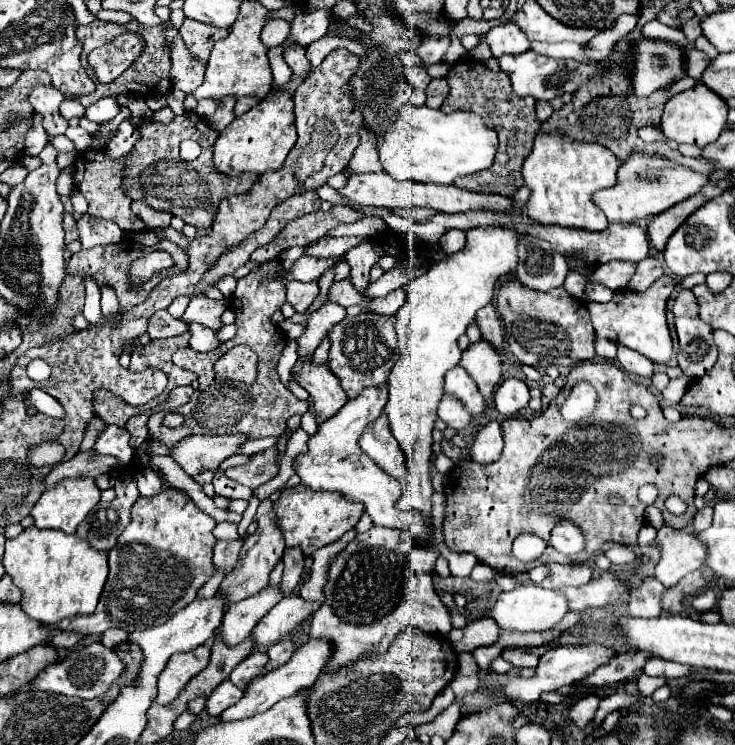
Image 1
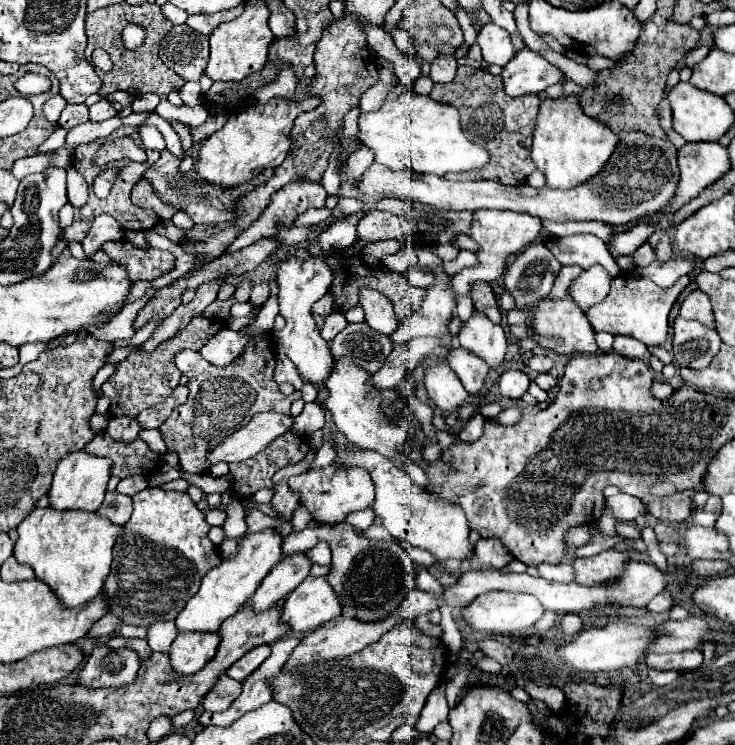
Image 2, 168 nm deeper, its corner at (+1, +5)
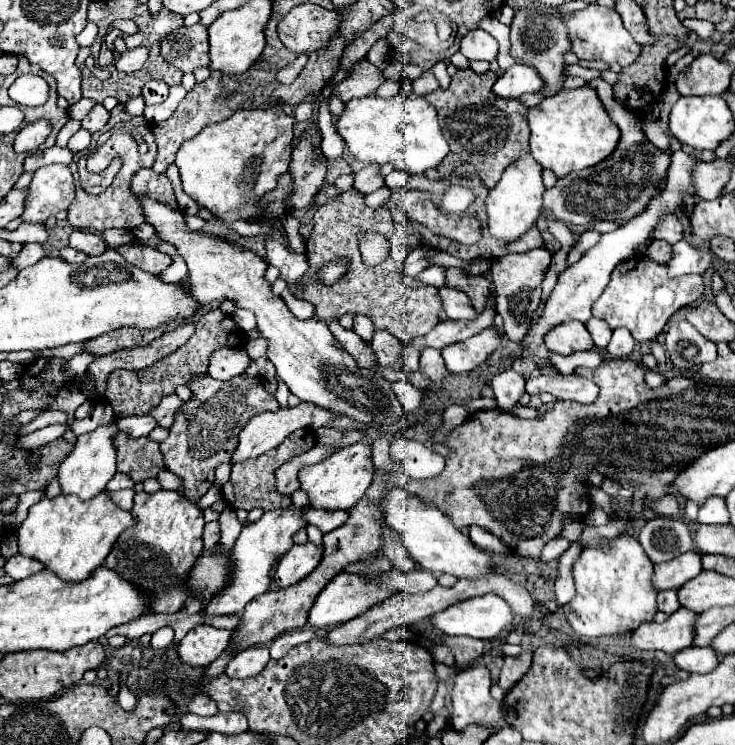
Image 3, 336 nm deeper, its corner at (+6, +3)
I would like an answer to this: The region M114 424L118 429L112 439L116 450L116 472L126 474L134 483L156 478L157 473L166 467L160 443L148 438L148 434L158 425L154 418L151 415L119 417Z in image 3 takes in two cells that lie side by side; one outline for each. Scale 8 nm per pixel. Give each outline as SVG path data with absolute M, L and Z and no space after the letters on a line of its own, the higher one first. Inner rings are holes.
M151 415L119 417L114 421L118 433L128 434L131 438L142 438L157 427Z
M116 433L112 440L116 450L116 472L126 474L134 483L144 482L148 478L156 478L157 473L166 468L160 443L150 440L148 436L131 438L128 437L128 434Z

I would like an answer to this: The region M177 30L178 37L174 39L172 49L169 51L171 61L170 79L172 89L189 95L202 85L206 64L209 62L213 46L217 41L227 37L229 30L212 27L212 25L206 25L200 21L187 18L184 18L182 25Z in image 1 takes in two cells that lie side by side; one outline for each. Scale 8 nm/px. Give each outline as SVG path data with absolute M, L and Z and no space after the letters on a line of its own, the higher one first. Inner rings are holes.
M184 18L182 25L177 30L178 36L183 40L189 54L193 56L195 62L202 62L202 65L209 62L215 43L229 34L227 29L212 27L212 25L187 18Z
M180 36L174 39L169 52L172 89L182 91L187 95L193 93L204 81L206 65L202 65L202 62L195 62Z

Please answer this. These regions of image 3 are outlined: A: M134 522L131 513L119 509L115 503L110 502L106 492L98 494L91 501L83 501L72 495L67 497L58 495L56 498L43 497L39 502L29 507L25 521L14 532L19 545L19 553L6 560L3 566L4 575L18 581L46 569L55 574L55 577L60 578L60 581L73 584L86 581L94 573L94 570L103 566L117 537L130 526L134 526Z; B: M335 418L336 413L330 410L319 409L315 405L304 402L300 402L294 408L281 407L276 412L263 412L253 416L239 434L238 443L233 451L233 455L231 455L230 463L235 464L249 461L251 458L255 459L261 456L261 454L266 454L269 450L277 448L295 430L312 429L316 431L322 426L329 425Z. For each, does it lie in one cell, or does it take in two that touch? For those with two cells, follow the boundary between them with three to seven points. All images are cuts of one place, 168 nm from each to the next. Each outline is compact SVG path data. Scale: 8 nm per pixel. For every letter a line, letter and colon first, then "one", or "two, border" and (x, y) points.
A: two, border (18, 554), (21, 553), (32, 557), (44, 568)
B: one

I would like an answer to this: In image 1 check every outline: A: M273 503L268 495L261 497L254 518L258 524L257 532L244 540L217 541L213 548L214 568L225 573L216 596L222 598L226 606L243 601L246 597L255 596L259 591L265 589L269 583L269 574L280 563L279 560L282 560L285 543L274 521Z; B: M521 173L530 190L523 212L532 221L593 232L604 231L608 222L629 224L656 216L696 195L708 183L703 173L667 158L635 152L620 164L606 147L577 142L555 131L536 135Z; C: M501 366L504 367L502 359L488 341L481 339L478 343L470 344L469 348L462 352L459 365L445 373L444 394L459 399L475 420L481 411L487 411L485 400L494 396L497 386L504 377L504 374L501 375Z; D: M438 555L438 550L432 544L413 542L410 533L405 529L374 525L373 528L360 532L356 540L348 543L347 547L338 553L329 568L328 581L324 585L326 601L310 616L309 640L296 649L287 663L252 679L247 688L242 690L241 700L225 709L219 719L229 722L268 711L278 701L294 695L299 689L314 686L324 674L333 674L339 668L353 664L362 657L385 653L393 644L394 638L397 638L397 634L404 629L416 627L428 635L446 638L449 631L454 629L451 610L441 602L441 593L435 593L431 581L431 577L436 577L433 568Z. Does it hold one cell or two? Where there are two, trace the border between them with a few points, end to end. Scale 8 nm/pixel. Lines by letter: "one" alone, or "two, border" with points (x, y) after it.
A: two, border (243, 540), (235, 566), (225, 574)
B: two, border (620, 164), (616, 170), (616, 182), (592, 195), (592, 200), (608, 221)
C: two, border (460, 364), (472, 378), (484, 400)
D: two, border (309, 639), (324, 638), (331, 646), (331, 651), (324, 667), (320, 671), (320, 675)

